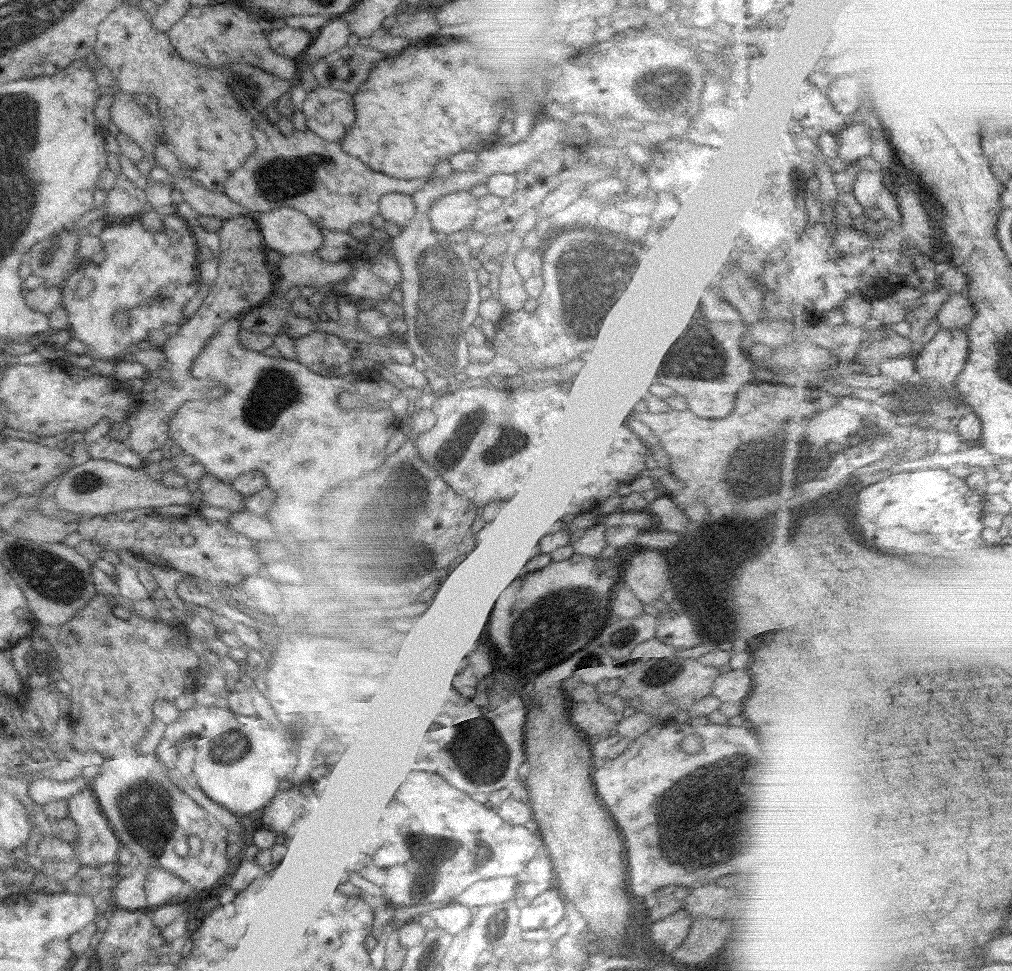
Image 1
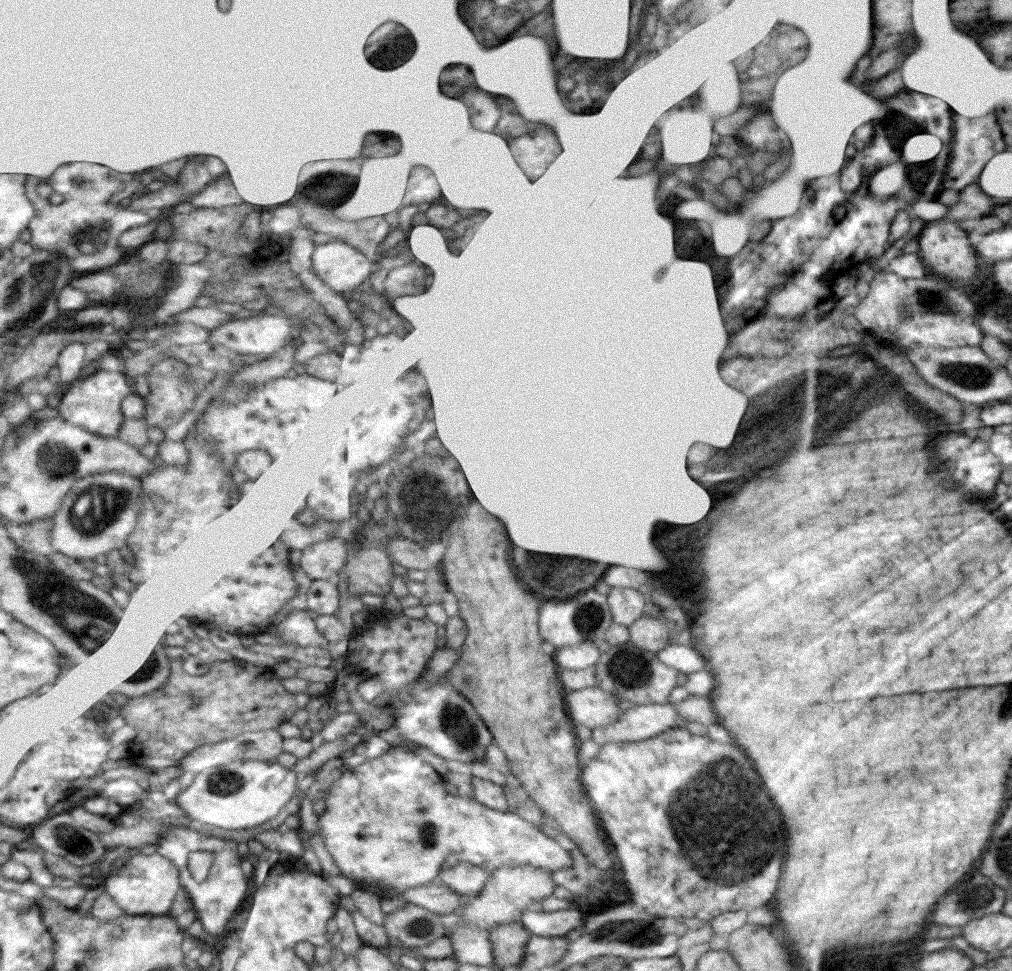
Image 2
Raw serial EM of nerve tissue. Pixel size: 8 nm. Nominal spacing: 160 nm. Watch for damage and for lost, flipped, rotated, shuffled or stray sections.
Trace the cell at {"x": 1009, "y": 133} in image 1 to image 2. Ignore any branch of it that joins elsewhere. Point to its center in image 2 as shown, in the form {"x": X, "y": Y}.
{"x": 980, "y": 140}

